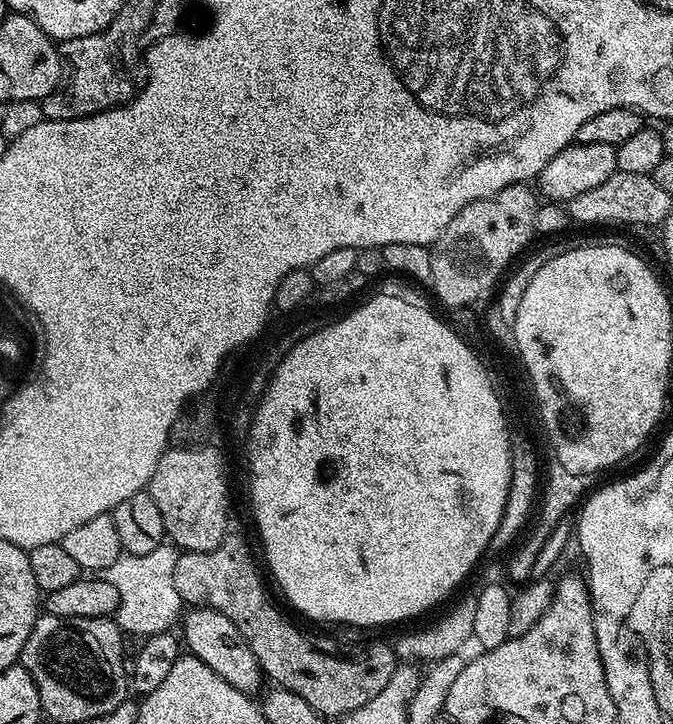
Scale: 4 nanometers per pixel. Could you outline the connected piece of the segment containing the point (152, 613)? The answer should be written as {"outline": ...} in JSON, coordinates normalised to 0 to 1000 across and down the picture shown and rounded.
{"outline":[[[245,749],[235,754],[235,760],[223,760],[220,768],[180,767],[158,786],[158,798],[169,815],[175,815],[178,841],[169,855],[180,873],[192,880],[218,881],[251,872],[254,862],[269,855],[270,830],[264,815],[259,815],[259,776],[263,767],[263,758]]]}

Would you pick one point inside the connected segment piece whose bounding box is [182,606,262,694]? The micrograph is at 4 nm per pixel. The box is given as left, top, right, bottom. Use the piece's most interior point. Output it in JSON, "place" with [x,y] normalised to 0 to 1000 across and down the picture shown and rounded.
{"place":[314,878]}

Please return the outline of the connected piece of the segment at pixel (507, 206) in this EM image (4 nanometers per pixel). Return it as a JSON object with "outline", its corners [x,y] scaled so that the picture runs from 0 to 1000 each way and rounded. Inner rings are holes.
{"outline":[[[765,254],[740,262],[740,268],[725,273],[698,279],[698,285],[686,289],[675,307],[669,307],[669,312],[663,312],[660,322],[640,338],[639,396],[663,424],[689,425],[716,413],[731,396],[738,396],[740,388],[750,380],[749,369],[755,363],[759,366],[780,347],[777,343],[789,334],[796,320],[793,296],[799,271],[788,261],[785,254]]]}

